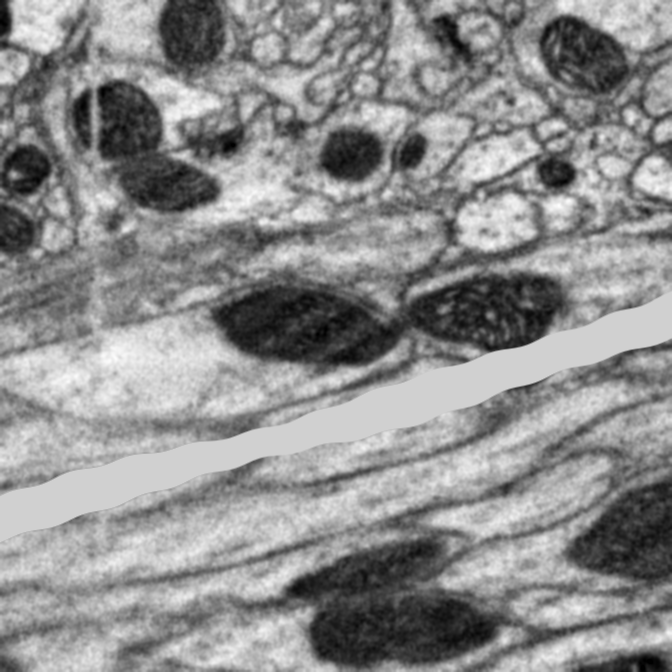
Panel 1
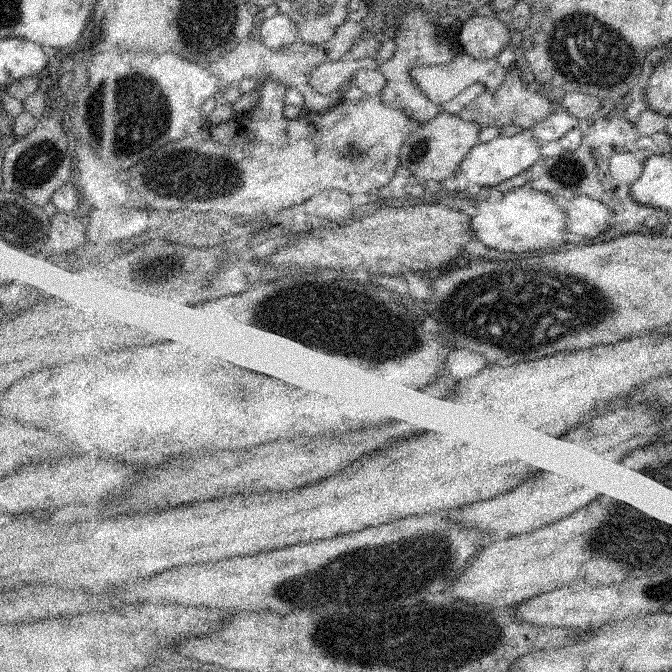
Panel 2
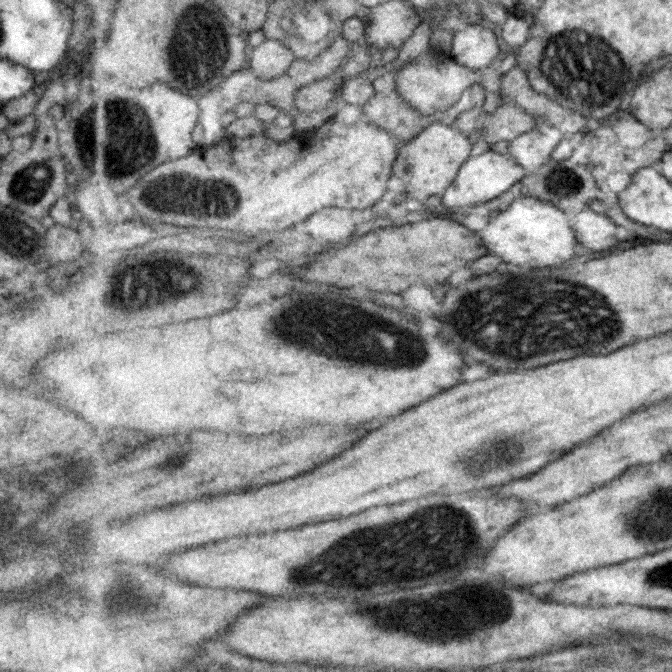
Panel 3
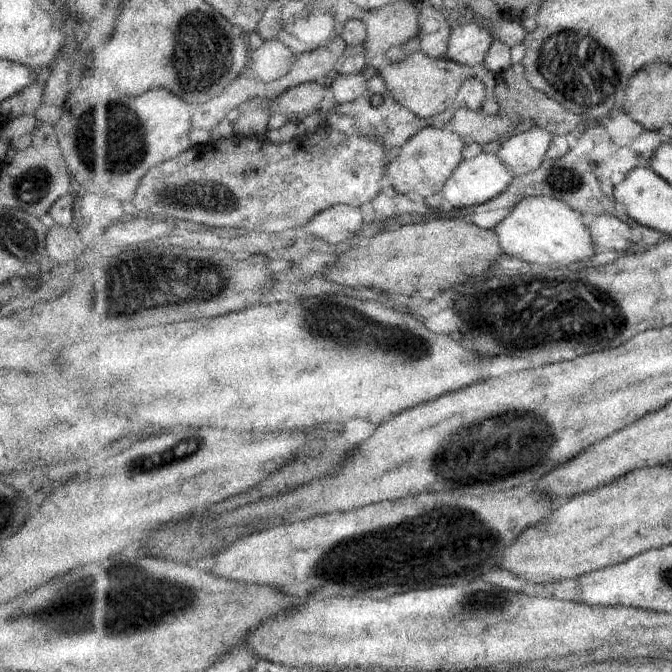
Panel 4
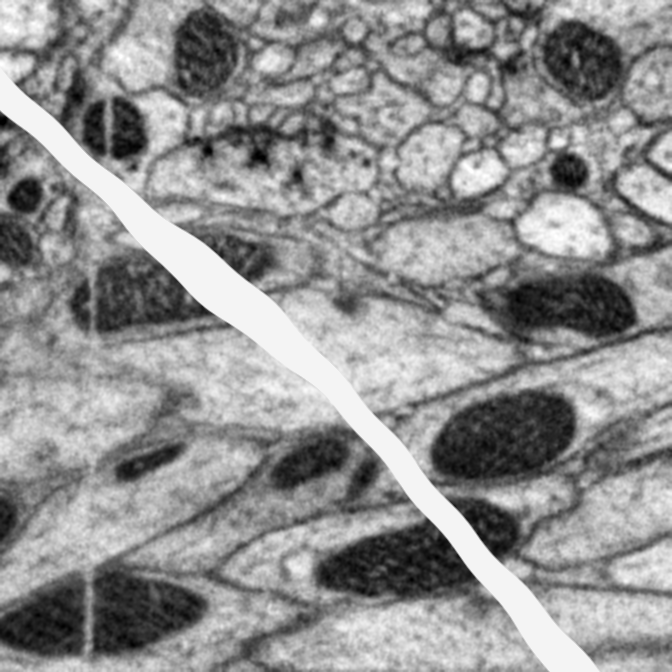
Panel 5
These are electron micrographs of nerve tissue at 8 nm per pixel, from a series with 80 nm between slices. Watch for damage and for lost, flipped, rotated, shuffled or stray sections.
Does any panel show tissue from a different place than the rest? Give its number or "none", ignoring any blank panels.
none

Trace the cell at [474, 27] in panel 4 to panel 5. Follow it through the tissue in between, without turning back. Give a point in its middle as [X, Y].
[471, 32]

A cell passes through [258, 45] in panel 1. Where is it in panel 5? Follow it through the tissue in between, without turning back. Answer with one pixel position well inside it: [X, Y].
[274, 61]

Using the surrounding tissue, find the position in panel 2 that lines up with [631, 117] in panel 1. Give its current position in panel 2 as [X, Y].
[641, 114]

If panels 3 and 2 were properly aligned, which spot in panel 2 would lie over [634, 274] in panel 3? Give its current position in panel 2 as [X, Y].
[639, 261]

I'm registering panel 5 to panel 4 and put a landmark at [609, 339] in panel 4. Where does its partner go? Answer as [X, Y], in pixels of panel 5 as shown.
[618, 330]

